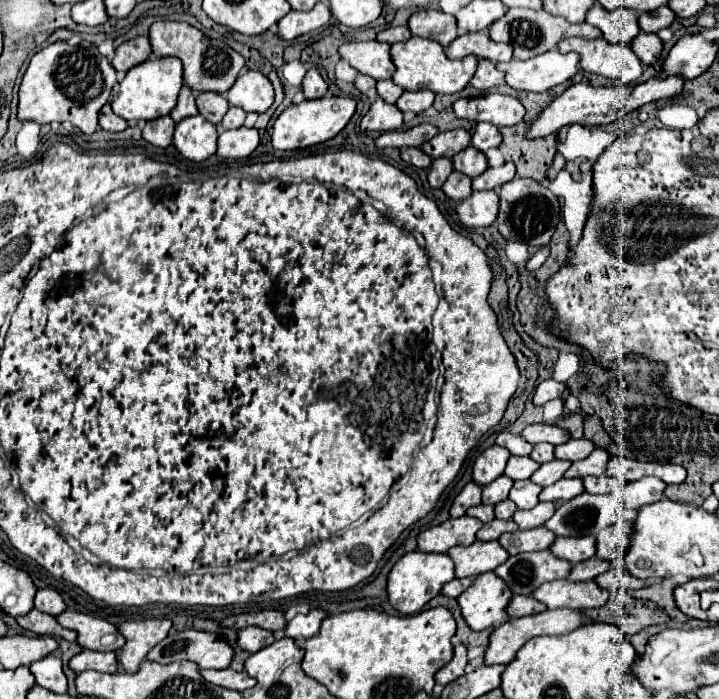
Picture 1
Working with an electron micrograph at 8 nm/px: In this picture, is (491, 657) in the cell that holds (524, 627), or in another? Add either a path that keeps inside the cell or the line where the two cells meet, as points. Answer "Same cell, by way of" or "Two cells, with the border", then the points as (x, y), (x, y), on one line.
Same cell, by way of (509, 647)

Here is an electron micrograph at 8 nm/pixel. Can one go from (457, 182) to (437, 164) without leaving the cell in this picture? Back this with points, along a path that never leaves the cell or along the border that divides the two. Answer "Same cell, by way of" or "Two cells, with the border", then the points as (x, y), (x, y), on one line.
Two cells, with the border (442, 188), (442, 185), (444, 185), (446, 179), (448, 179), (448, 177), (450, 176), (450, 173), (453, 173), (455, 170)

